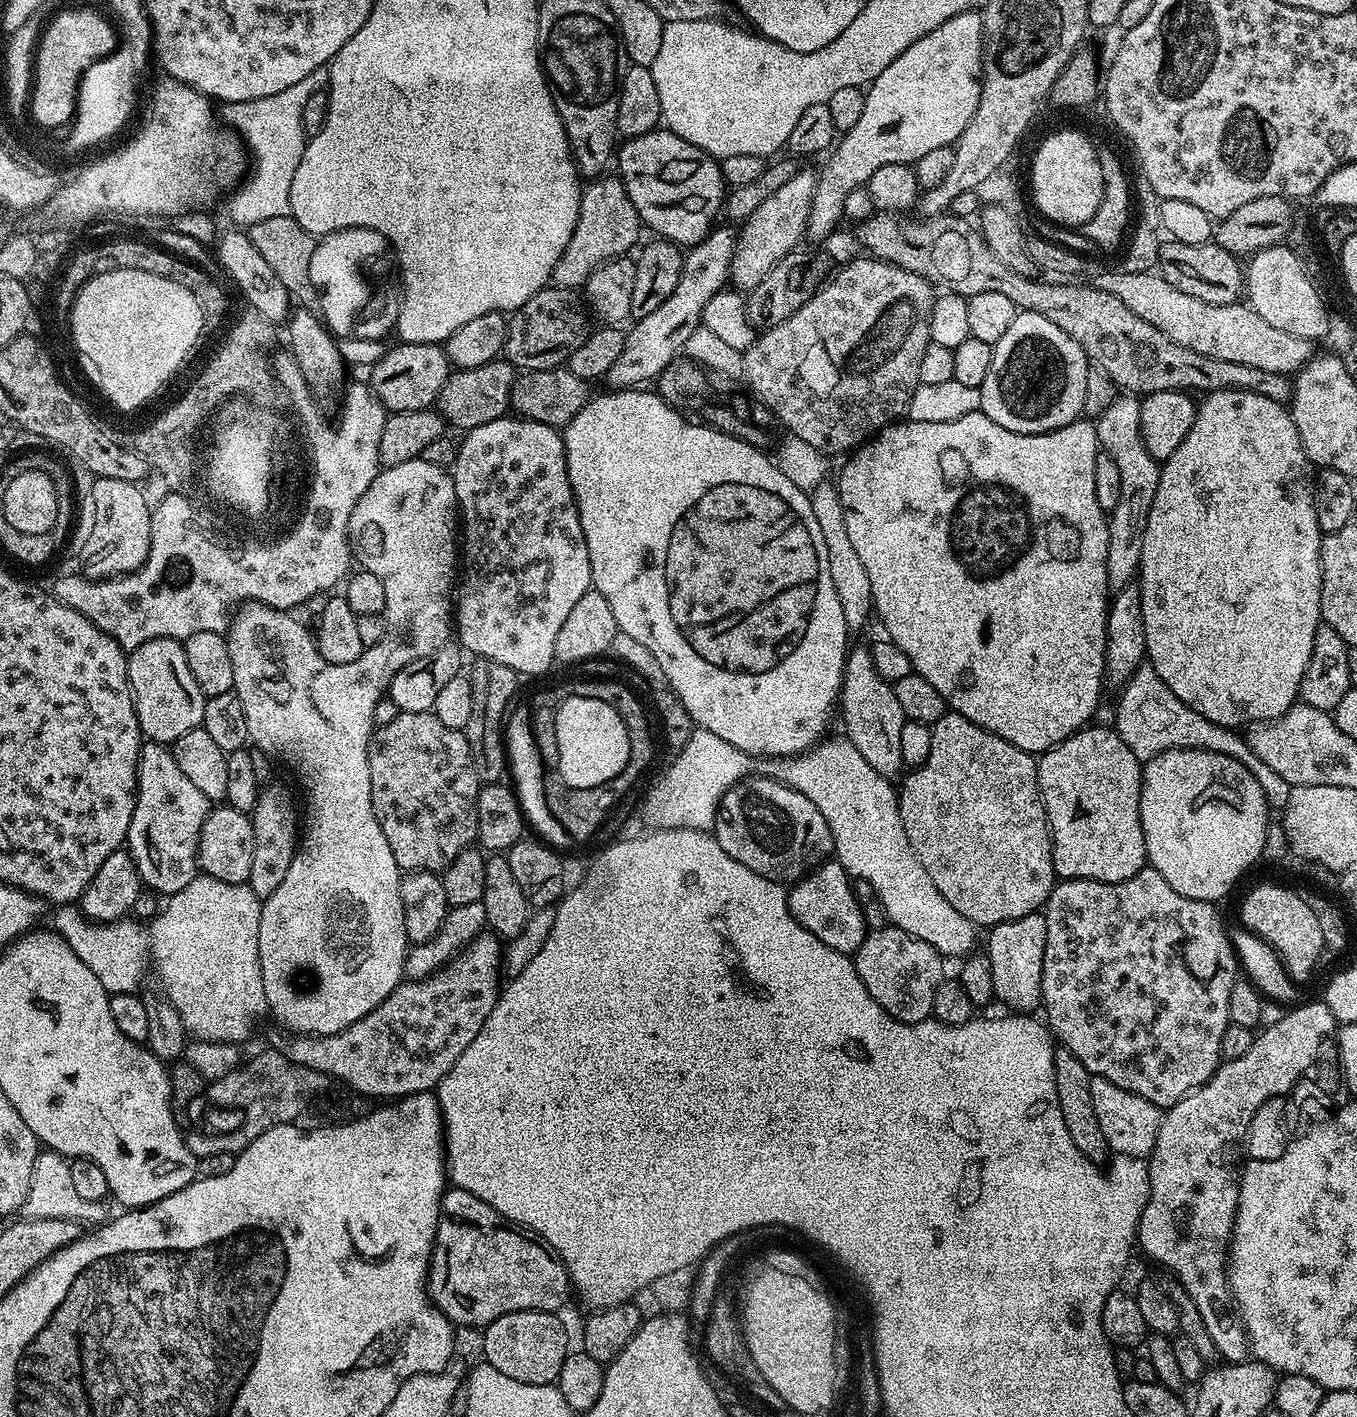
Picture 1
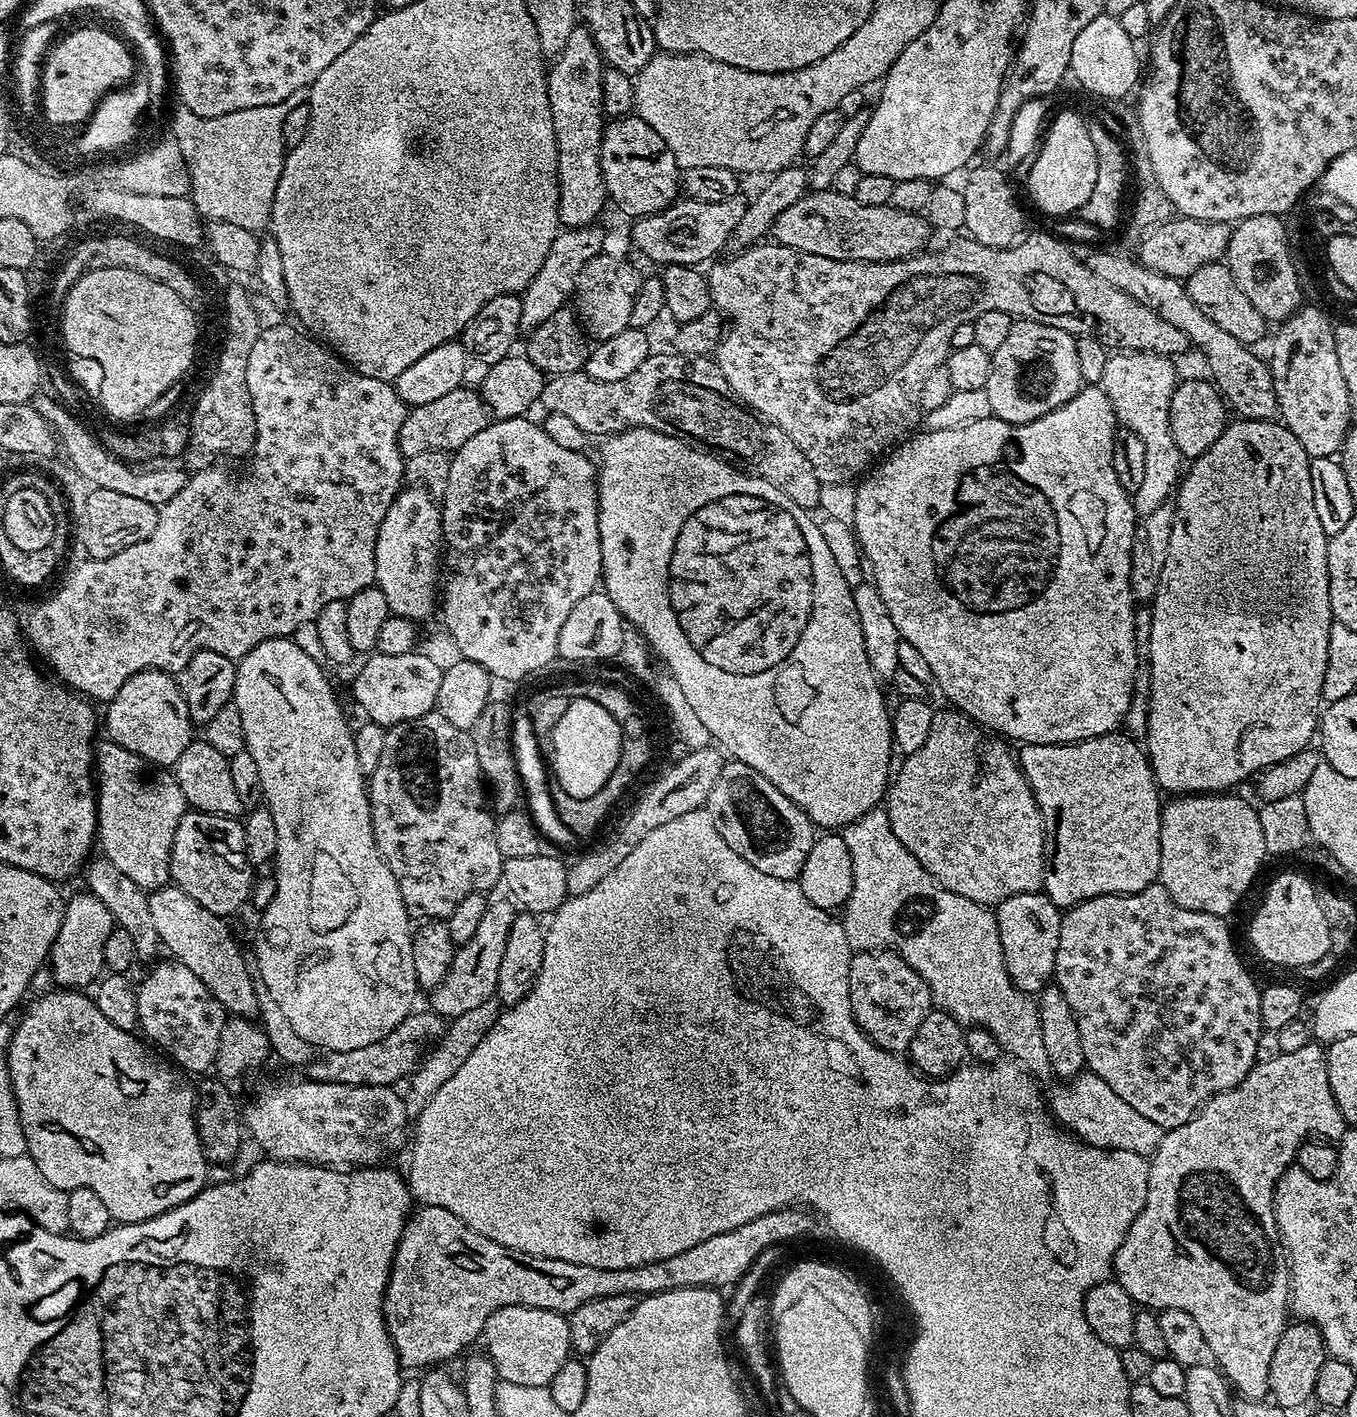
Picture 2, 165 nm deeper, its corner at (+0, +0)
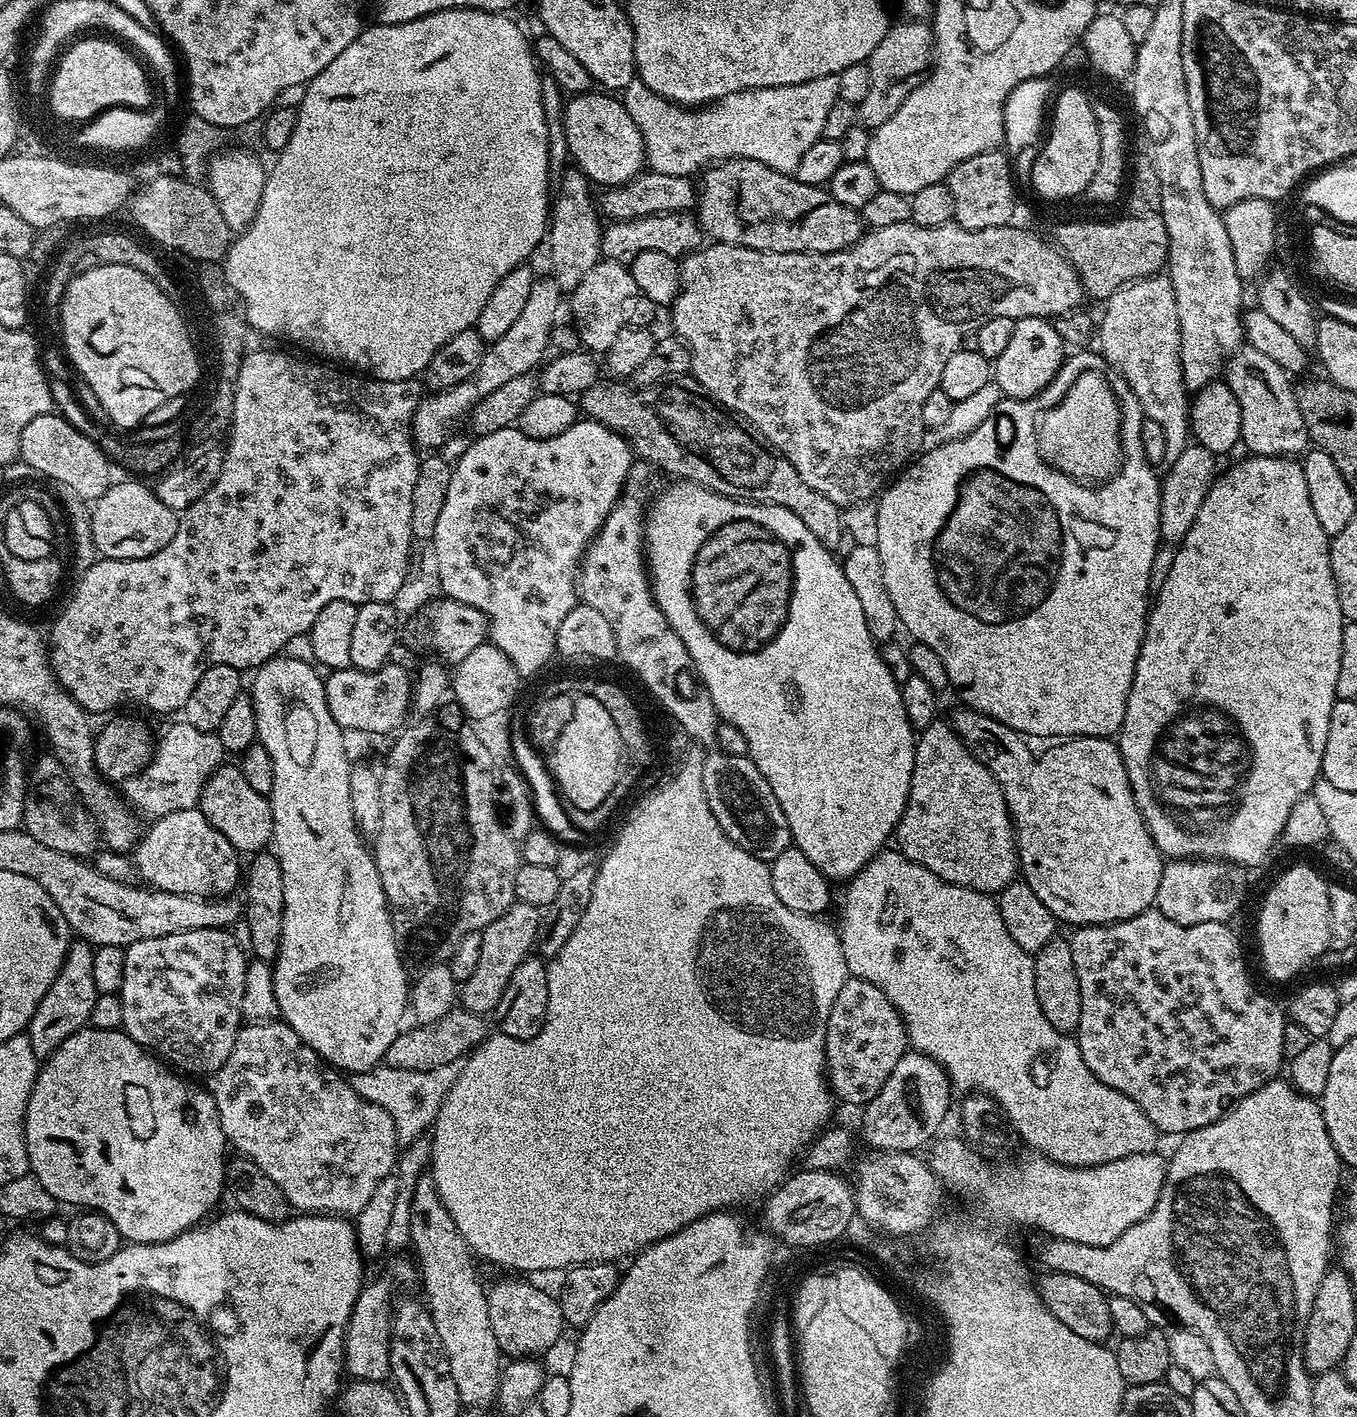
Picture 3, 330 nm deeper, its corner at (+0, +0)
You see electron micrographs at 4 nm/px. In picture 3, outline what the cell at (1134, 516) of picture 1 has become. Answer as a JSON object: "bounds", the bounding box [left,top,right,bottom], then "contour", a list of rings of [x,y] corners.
{"bounds":[1098,275,1190,465],"contour":[[[1167,275],[1147,276],[1133,284],[1123,284],[1108,297],[1103,308],[1104,317],[1098,320],[1098,351],[1105,362],[1126,378],[1145,417],[1161,424],[1166,433],[1164,464],[1170,465],[1190,443],[1190,393],[1182,378],[1180,323],[1178,306],[1174,302],[1174,286]]]}

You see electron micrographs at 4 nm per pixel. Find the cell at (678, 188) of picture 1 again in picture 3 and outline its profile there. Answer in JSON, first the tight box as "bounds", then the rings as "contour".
{"bounds":[564,90,646,189],"contour":[[[604,90],[582,92],[573,95],[564,106],[564,128],[571,163],[579,168],[593,185],[604,184],[605,189],[616,188],[620,184],[630,182],[646,168],[642,134],[638,126],[634,126],[634,118],[630,118],[623,99],[616,97],[615,100],[612,96],[615,95]]]}

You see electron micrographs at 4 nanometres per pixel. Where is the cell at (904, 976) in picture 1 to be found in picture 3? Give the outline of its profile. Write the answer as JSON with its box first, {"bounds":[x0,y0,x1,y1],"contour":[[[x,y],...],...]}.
{"bounds":[824,978,909,1106],"contour":[[[849,978],[838,990],[826,1026],[824,1058],[829,1089],[837,1101],[863,1106],[886,1086],[886,1078],[894,1074],[894,1066],[909,1051],[908,1031],[900,1011],[882,994],[878,986],[862,978]]]}

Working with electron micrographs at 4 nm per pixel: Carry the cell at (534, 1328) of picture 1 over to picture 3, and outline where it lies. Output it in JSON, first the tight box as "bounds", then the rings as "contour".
{"bounds":[487,1279,566,1358],"contour":[[[531,1279],[500,1280],[493,1288],[487,1289],[488,1309],[490,1310],[490,1327],[494,1329],[494,1338],[498,1338],[501,1353],[508,1358],[540,1358],[543,1352],[548,1352],[560,1340],[560,1335],[566,1332],[566,1325],[562,1318],[559,1299],[552,1296],[544,1288],[531,1284]]]}

